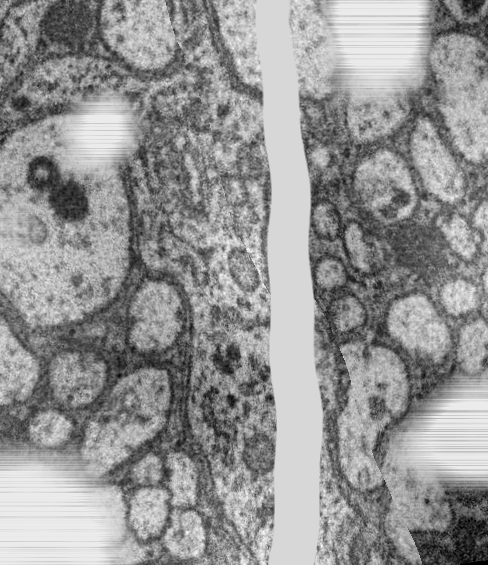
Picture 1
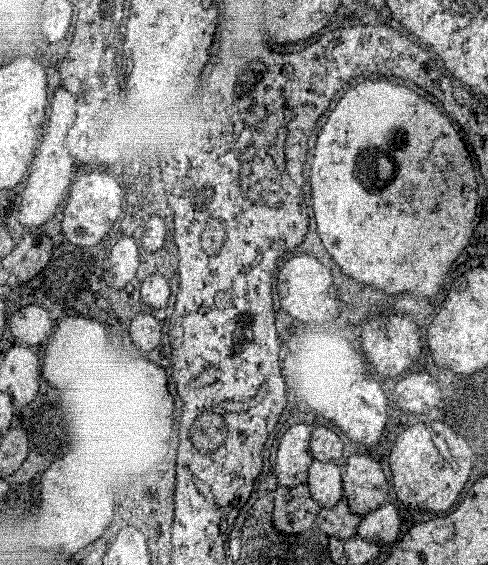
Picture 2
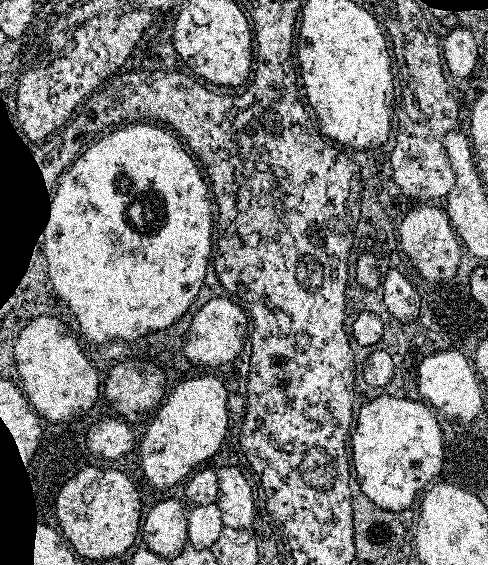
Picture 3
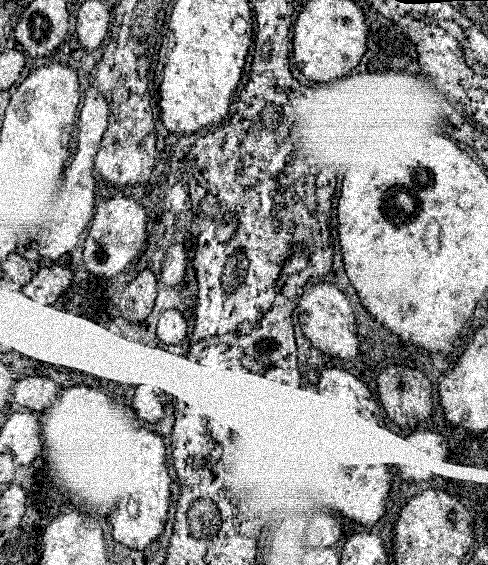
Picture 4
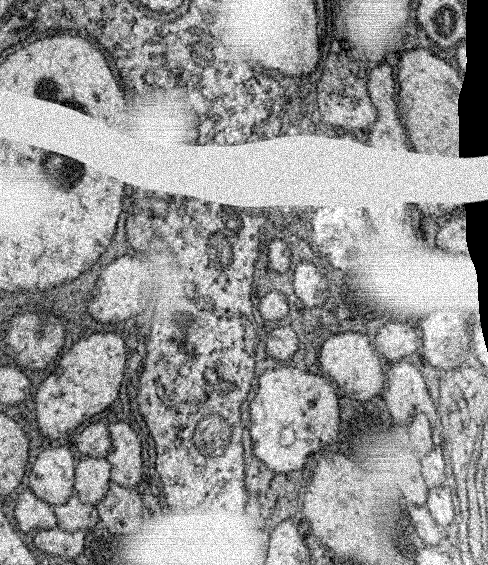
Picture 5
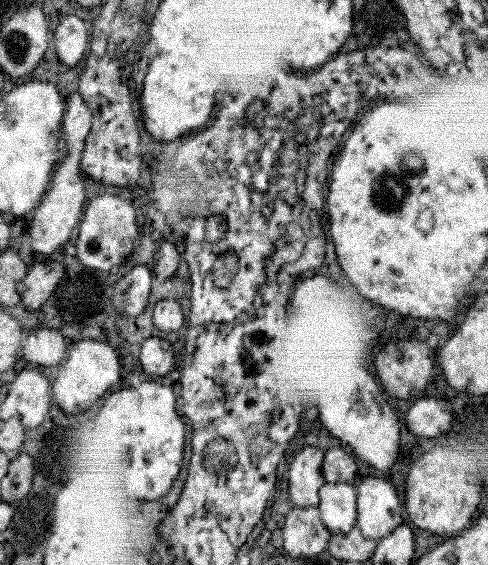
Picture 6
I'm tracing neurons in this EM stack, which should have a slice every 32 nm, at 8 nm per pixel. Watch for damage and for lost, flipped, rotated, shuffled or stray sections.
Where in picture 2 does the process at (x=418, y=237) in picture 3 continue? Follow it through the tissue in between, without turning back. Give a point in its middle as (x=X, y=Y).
(x=94, y=203)

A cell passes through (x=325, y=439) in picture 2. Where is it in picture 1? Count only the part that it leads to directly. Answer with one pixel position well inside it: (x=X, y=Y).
(x=147, y=471)

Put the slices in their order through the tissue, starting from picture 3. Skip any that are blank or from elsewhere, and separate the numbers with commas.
3, 2, 5, 4, 6, 1

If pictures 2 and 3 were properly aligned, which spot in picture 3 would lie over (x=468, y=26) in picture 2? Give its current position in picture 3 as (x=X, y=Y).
(x=48, y=74)

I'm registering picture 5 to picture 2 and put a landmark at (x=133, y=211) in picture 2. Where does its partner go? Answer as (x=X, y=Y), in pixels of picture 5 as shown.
(x=300, y=234)

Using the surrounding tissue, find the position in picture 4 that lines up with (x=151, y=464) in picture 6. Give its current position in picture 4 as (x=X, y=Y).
(x=137, y=515)

